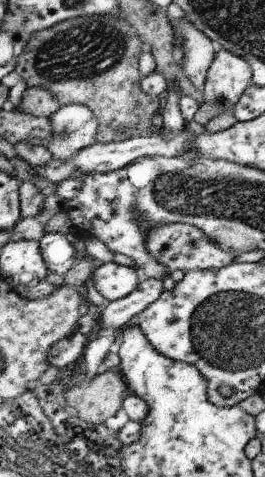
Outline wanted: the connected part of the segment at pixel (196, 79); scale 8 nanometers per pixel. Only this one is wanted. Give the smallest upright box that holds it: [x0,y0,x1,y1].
[168,17,217,87]

